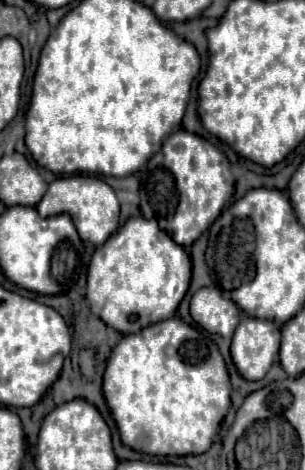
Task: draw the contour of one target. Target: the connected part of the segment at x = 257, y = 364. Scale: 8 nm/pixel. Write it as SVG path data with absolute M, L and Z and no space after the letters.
M246 316L234 332L230 353L238 372L246 380L260 380L270 370L278 348L280 328L272 320Z

